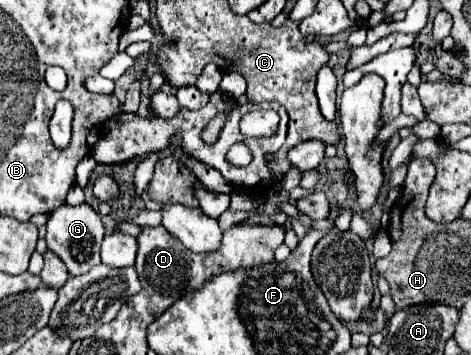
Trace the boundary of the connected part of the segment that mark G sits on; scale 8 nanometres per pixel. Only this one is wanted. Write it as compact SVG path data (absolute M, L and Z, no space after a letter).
M83 202L79 206L71 206L71 204L63 204L57 210L47 212L47 248L51 252L55 252L67 266L69 274L85 274L89 272L91 266L99 264L99 248L105 236L105 226L99 218L99 214L93 210L91 204Z

